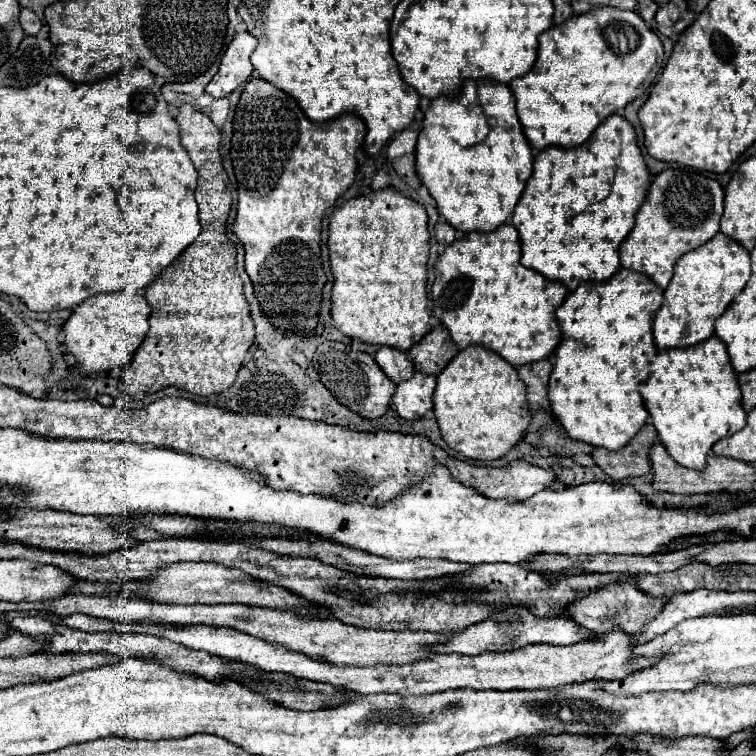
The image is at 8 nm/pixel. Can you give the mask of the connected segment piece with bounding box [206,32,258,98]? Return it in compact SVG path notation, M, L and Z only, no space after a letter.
M250 32L236 34L222 56L216 76L206 86L206 92L214 98L222 98L234 92L242 82L246 82L254 70L250 64L250 54L256 50L256 46L258 38Z

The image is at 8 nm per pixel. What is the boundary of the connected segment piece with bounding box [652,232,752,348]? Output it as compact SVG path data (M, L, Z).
M720 232L704 246L682 256L674 268L668 288L664 290L664 302L652 324L656 346L684 348L710 338L714 334L712 322L722 316L728 304L744 290L750 274L748 250Z

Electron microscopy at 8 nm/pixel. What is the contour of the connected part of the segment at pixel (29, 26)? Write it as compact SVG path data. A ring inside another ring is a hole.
M22 8L22 12L20 12L20 24L22 24L26 34L38 34L38 30L42 28L40 18L30 8Z

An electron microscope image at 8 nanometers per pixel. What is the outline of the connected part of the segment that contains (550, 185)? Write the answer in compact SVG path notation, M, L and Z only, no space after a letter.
M618 114L608 116L596 128L594 136L578 148L550 146L542 150L534 158L532 178L528 180L512 214L512 224L516 226L522 242L522 266L540 272L548 280L558 280L570 290L588 280L608 280L620 268L618 246L632 230L634 212L644 202L648 186L650 174L636 144L634 128Z

